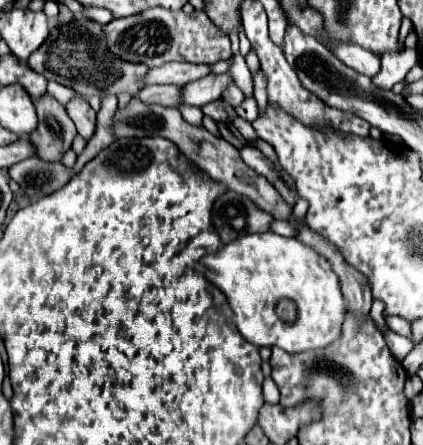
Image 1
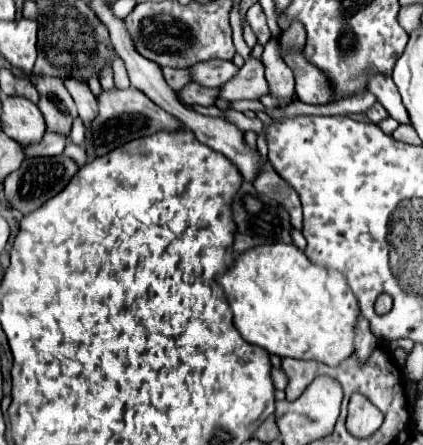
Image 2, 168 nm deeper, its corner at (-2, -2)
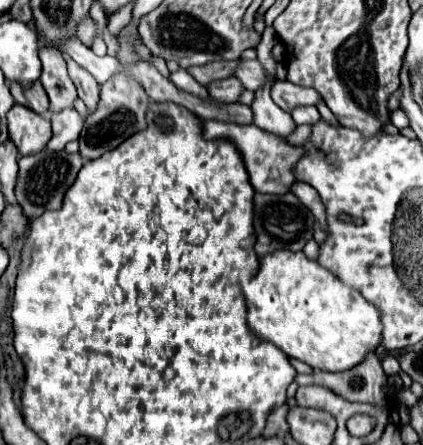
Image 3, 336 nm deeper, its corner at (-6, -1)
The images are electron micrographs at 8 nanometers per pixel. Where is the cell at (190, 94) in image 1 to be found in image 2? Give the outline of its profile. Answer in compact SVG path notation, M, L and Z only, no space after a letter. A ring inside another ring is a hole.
M251 56L243 64L243 68L219 88L219 98L223 100L241 100L241 98L251 98L257 100L259 96L269 94L267 80L263 76L263 64Z

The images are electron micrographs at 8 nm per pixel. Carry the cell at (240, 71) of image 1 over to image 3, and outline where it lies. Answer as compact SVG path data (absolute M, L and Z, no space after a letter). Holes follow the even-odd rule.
M297 107L297 111L293 111L291 115L293 115L297 125L303 125L303 123L305 125L315 125L321 119L317 107Z

